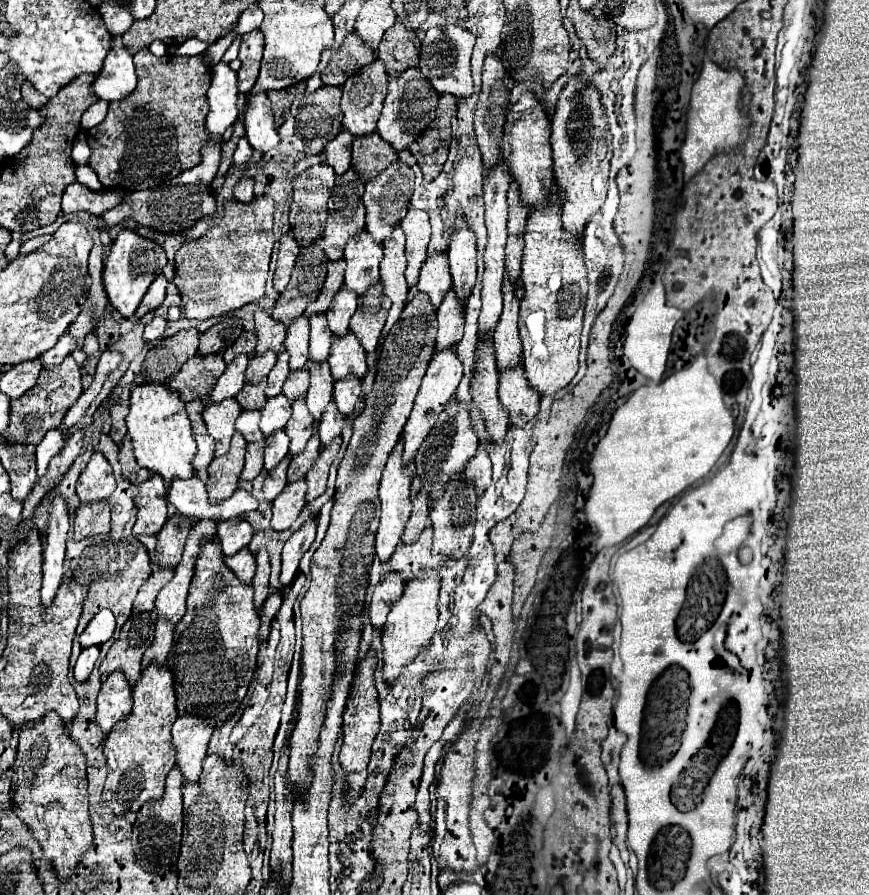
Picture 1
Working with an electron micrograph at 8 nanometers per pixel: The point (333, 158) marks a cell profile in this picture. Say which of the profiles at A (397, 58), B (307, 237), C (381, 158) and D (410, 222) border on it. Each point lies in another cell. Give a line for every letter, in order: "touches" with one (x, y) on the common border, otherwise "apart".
A: apart
B: touches (331, 166)
C: touches (351, 151)
D: apart

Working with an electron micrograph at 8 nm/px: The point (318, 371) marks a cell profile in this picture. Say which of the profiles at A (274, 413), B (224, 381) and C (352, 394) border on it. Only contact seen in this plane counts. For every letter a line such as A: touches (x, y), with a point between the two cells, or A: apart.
A: apart
B: apart
C: touches (332, 389)

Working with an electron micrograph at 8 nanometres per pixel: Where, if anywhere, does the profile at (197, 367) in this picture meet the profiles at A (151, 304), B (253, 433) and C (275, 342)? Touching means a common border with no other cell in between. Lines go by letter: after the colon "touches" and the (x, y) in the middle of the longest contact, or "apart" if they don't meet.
A: apart
B: apart
C: apart

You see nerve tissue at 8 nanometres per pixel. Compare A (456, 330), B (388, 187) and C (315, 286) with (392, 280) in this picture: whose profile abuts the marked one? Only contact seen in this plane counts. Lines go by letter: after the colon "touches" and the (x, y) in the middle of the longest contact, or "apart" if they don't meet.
A: apart
B: touches (391, 233)
C: apart

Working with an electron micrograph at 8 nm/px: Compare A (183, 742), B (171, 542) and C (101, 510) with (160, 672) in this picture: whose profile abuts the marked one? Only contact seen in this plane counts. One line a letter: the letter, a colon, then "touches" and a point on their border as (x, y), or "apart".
A: touches (171, 740)
B: apart
C: apart

